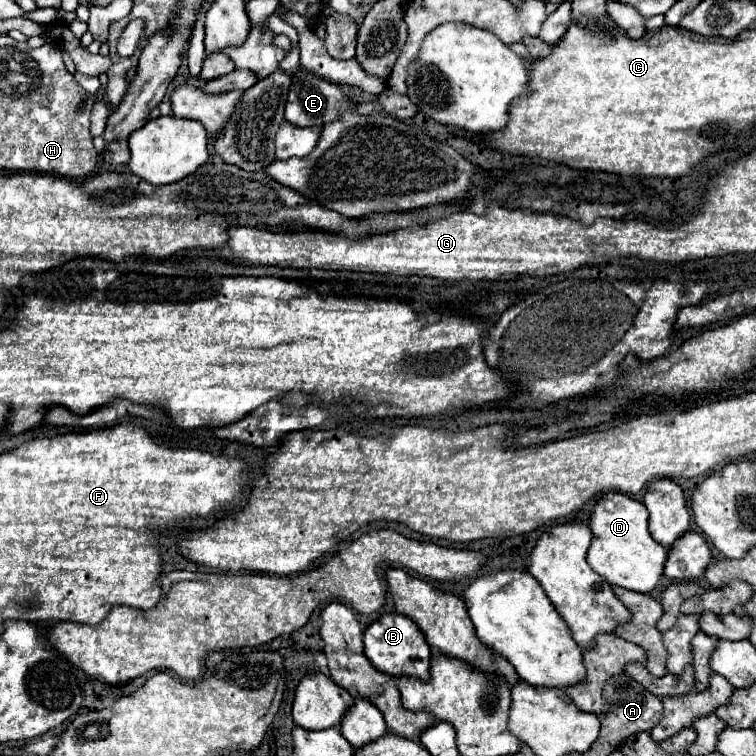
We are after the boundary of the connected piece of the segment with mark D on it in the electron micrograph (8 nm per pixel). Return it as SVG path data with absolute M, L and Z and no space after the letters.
M602 494L594 506L590 530L594 532L594 540L588 550L588 564L608 580L608 584L640 594L650 594L660 584L668 552L652 538L648 530L648 510L642 502L626 494Z

